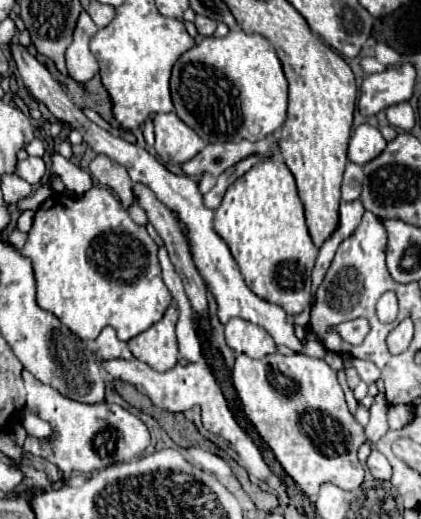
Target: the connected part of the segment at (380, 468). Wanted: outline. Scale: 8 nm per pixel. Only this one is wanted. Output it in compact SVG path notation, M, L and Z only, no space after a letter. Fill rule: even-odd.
M372 448L372 452L370 452L366 464L368 464L370 474L372 474L374 478L378 478L378 480L390 480L390 474L392 474L390 464L388 464L386 456L380 454L376 448Z

